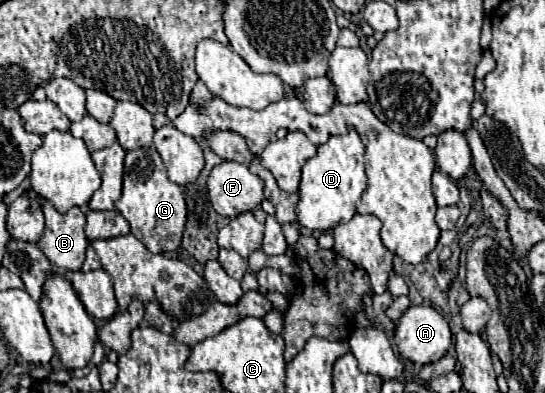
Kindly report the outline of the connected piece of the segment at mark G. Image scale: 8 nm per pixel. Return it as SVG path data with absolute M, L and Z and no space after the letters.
M137 148L127 152L125 176L123 176L123 196L115 202L115 208L125 216L131 226L131 234L137 236L149 252L163 254L173 252L181 246L187 206L183 198L183 188L167 178L167 168L155 148Z

